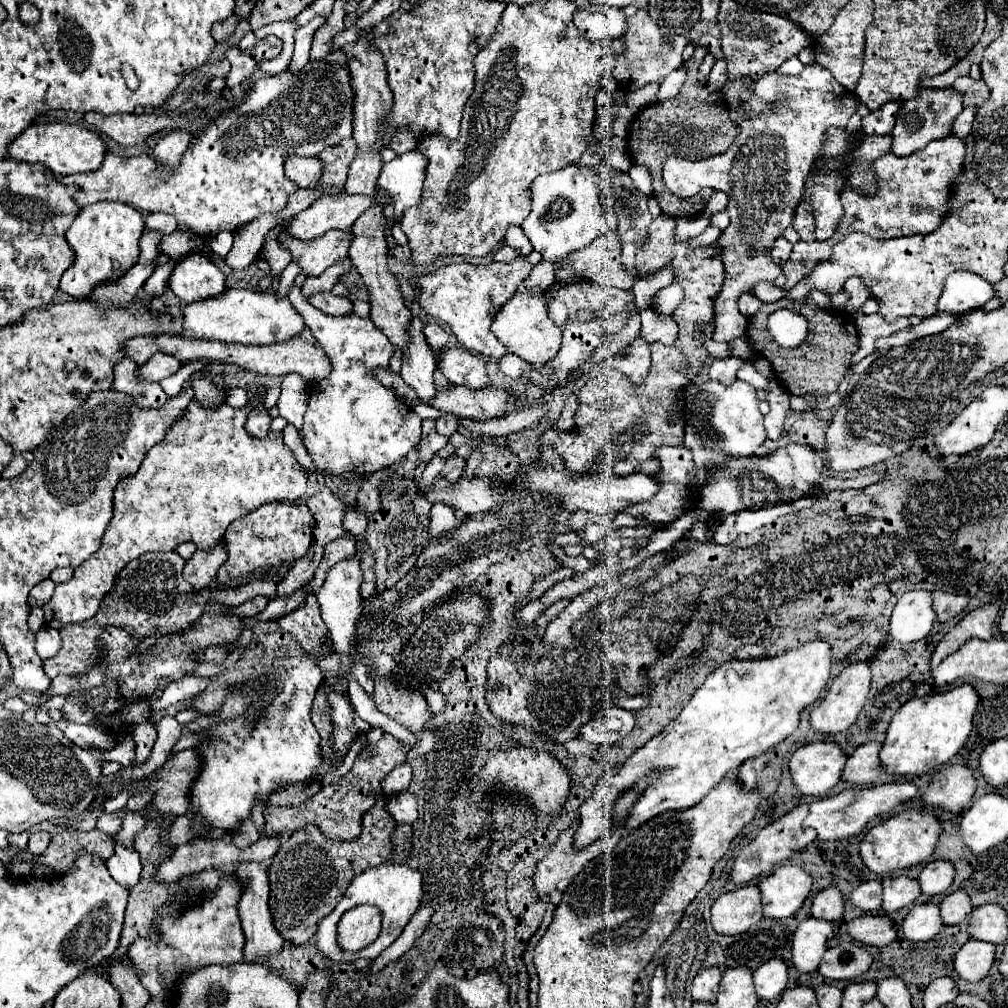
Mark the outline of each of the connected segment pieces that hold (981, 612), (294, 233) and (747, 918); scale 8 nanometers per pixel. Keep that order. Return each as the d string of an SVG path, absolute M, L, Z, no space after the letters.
M985 604L981 608L967 612L963 620L955 624L933 650L931 668L937 668L949 654L959 650L959 646L963 646L971 638L981 638L981 640L993 638L995 636L993 626L995 626L997 614L999 614L999 604Z
M347 192L339 196L327 196L311 204L307 210L295 214L291 222L287 222L285 232L291 238L311 242L333 228L351 230L355 218L367 210L369 204L371 202L367 202L367 198L351 196Z
M757 884L727 892L711 908L711 922L715 932L737 936L763 918L761 892Z

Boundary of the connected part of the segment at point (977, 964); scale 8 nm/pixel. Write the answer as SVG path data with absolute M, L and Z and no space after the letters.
M969 938L955 956L955 970L961 978L977 982L985 978L995 960L995 944Z

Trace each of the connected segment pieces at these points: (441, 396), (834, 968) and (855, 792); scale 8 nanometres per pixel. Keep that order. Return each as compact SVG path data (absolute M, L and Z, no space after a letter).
M447 384L435 392L435 398L429 400L429 406L443 412L453 412L461 418L489 420L501 418L503 412L511 410L515 406L515 398L511 398L511 394L505 394L505 390L469 390L467 386Z
M841 942L823 954L819 972L829 980L861 978L871 966L871 954L857 942Z
M891 782L891 784L879 784L879 786L865 786L865 788L847 788L835 796L821 798L811 802L809 816L805 818L805 826L811 826L817 830L819 840L839 840L847 836L859 834L873 818L881 814L891 814L899 802L907 802L909 798L917 796L919 790L911 782Z

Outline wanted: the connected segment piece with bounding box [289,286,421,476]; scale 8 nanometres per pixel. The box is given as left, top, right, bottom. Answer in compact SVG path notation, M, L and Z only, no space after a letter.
M297 286L289 288L289 302L303 314L307 328L333 364L329 378L313 386L303 424L305 442L317 468L329 470L333 476L347 470L371 474L389 468L421 440L421 418L409 406L403 406L403 400L395 398L391 390L371 378L375 366L389 366L393 344L371 318L359 318L355 314L329 316L315 310L303 300L303 292Z

